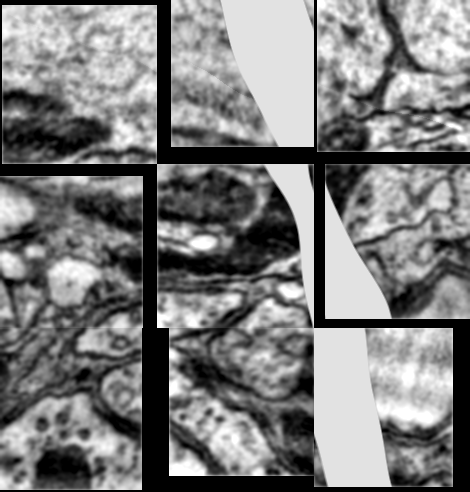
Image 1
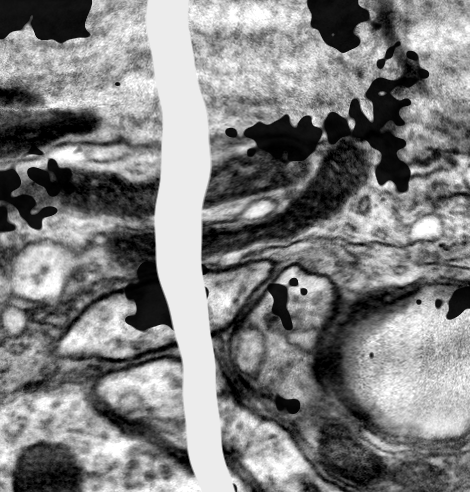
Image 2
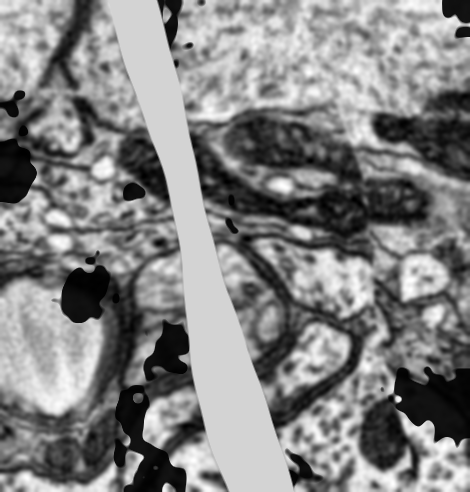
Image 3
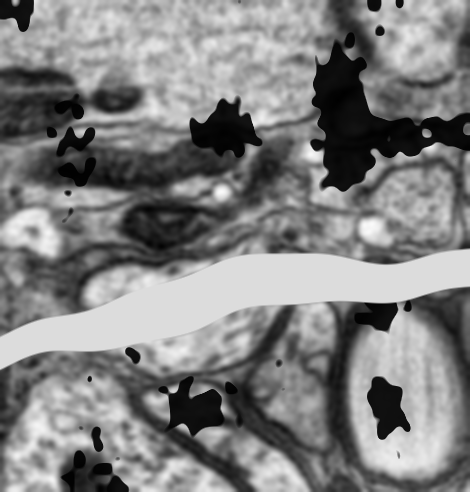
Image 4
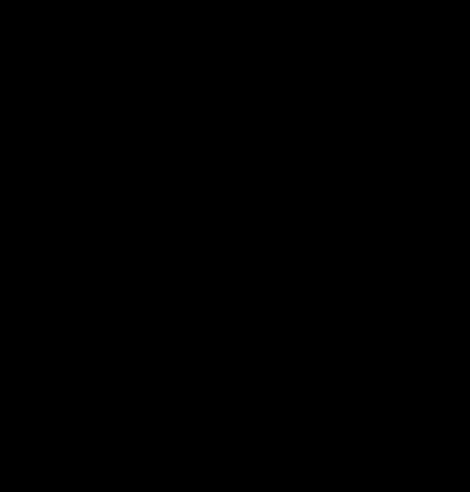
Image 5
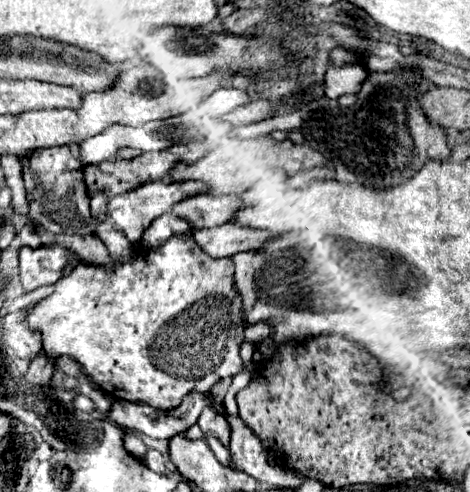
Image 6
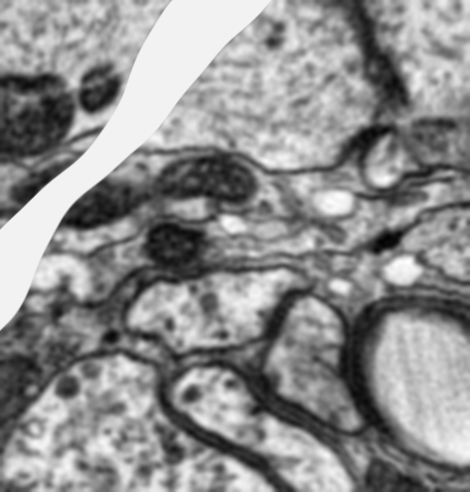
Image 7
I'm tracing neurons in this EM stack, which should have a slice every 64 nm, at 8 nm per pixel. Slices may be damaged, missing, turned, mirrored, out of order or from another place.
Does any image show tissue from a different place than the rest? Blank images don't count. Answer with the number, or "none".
6

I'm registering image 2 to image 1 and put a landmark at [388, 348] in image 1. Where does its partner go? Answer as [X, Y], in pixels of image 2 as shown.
[400, 345]

